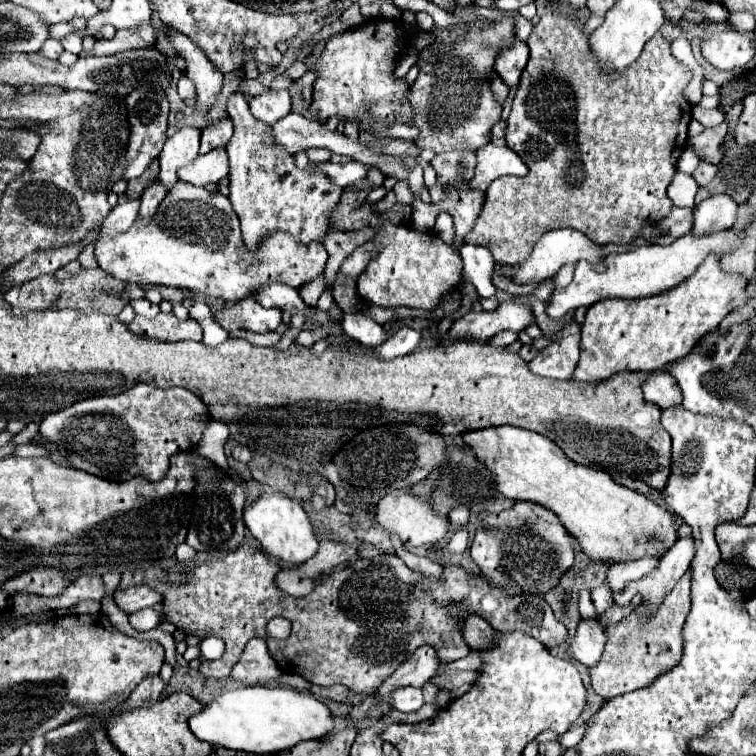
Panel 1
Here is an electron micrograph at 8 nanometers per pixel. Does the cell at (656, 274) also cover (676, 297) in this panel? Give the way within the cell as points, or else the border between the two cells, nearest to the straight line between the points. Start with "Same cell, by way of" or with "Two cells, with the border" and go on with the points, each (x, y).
Two cells, with the border (607, 298), (637, 299), (666, 292), (683, 282), (683, 280), (690, 278), (705, 261), (705, 258), (708, 255), (712, 255)

